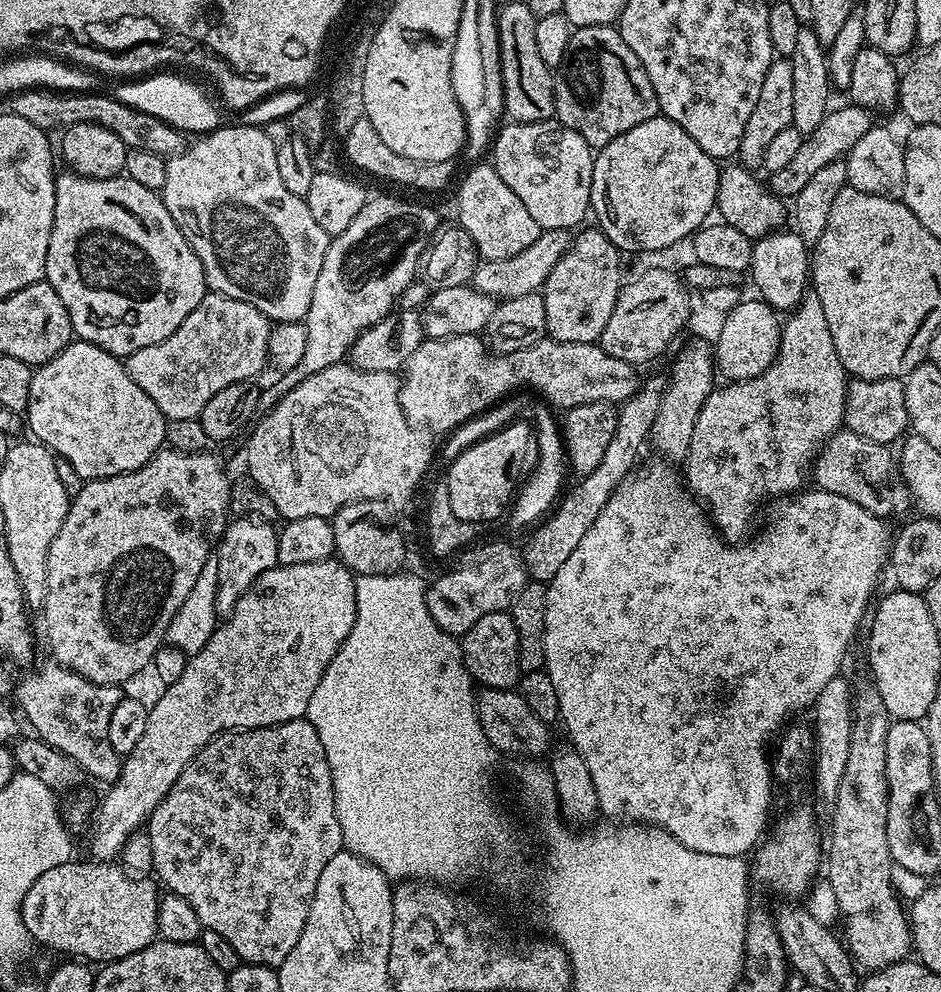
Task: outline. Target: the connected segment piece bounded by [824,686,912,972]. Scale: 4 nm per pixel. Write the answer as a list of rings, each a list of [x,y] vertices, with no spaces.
[[[868,686],[854,698],[854,723],[849,758],[845,773],[838,786],[836,800],[830,805],[832,811],[832,845],[827,845],[824,874],[828,876],[830,890],[846,918],[846,948],[853,963],[873,972],[900,963],[909,957],[912,950],[911,925],[894,892],[890,878],[893,870],[892,855],[886,838],[888,817],[888,779],[886,778],[886,734],[890,717],[878,690]]]

